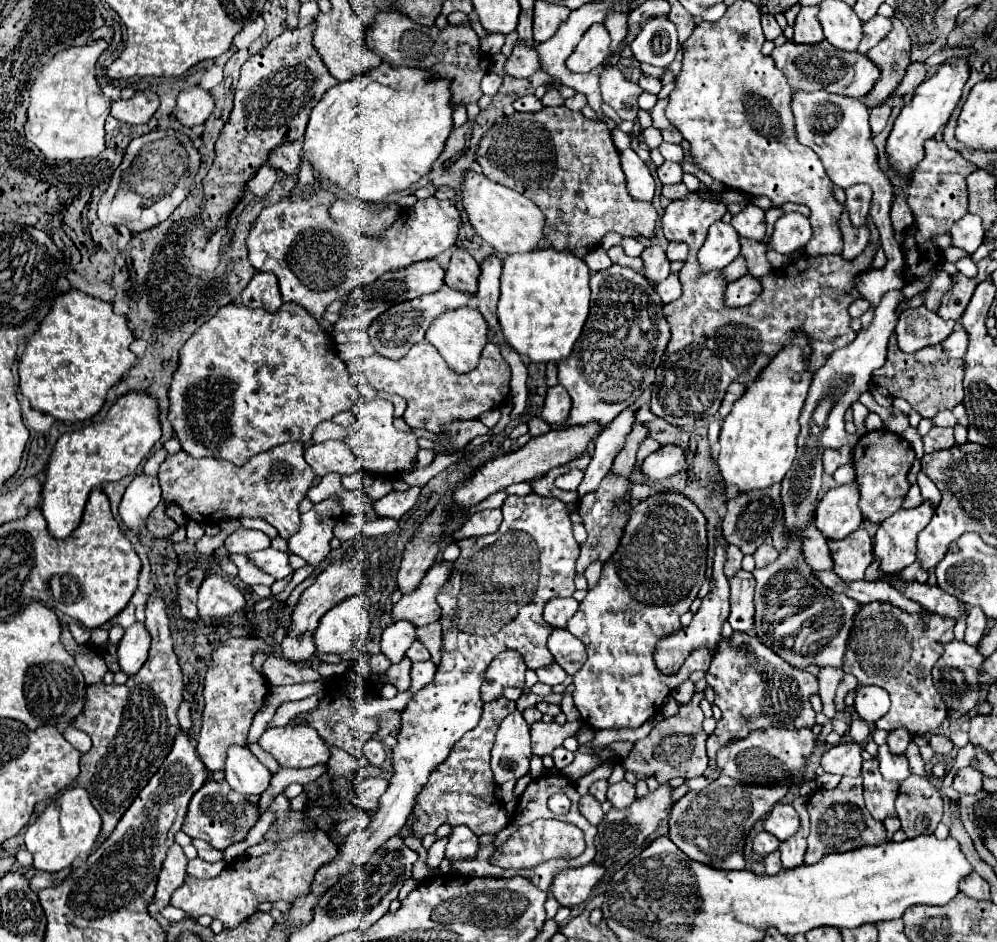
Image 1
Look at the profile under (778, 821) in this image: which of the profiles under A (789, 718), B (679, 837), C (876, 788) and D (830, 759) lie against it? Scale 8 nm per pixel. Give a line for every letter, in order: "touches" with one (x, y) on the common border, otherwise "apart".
A: apart
B: touches (771, 809)
C: apart
D: apart

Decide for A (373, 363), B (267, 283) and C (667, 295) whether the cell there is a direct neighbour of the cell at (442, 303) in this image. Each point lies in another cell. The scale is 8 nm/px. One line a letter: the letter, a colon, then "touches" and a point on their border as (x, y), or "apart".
A: touches (400, 357)
B: apart
C: apart

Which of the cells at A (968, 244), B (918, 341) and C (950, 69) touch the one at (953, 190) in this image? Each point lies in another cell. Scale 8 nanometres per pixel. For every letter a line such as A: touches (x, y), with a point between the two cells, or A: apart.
A: touches (956, 221)
B: touches (929, 309)
C: touches (922, 159)

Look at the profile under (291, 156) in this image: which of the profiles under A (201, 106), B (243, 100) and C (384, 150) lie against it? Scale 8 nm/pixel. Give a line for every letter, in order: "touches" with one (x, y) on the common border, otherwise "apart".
A: apart
B: touches (279, 146)
C: touches (300, 152)

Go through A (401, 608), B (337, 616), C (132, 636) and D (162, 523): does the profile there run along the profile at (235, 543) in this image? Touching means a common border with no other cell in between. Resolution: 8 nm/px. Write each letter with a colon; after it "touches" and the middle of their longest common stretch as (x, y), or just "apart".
A: apart
B: apart
C: apart
D: apart

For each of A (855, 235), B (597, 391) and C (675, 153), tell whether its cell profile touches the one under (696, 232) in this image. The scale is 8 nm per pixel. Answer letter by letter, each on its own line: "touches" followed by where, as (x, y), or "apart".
A: touches (854, 257)
B: touches (667, 344)
C: apart

